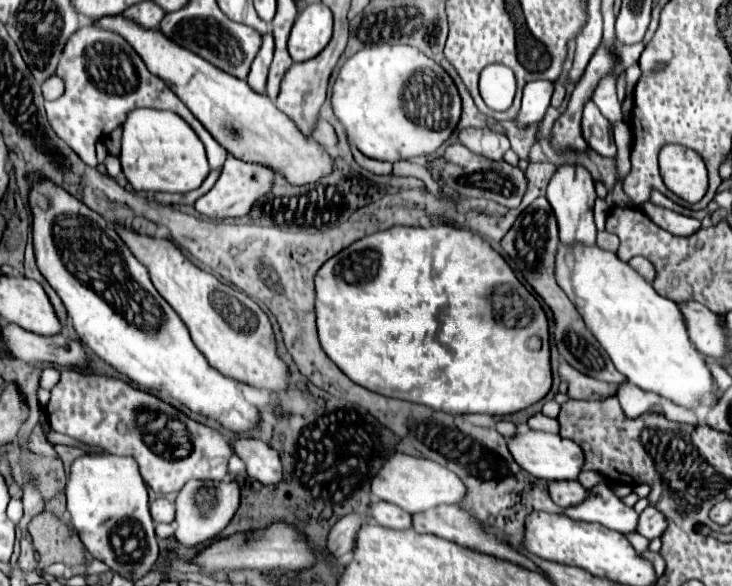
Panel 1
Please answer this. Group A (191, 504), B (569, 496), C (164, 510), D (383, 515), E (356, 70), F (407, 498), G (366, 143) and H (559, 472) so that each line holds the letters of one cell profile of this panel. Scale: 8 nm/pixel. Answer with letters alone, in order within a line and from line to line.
A
B
C
D
E G
F
H

